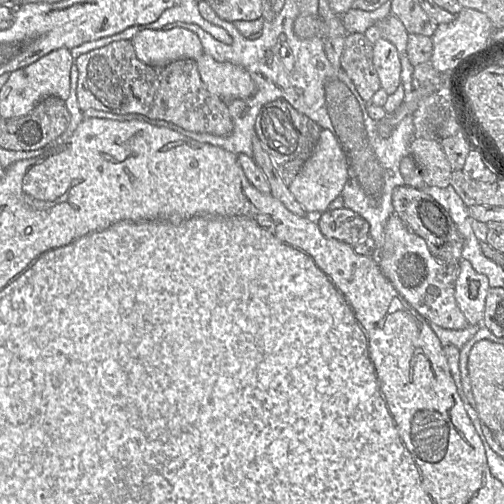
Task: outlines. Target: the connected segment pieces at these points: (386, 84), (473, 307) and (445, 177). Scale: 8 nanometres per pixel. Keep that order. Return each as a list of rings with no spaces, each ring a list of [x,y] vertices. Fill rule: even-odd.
[[[384,38],[378,39],[373,47],[373,64],[381,87],[388,95],[393,94],[401,83],[401,61],[396,47]]]
[[[465,259],[459,262],[455,299],[470,325],[483,325],[485,302],[490,289],[488,277],[475,271]]]
[[[416,137],[410,144],[410,155],[417,163],[427,186],[447,187],[450,185],[453,169],[439,140]]]

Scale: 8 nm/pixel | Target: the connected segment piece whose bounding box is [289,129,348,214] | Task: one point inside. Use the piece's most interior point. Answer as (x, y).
(322, 178)

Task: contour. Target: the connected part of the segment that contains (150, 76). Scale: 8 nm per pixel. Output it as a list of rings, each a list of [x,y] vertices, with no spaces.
[[[120,40],[80,55],[74,64],[79,71],[77,99],[82,112],[95,109],[120,115],[142,114],[171,122],[187,131],[215,136],[227,136],[233,131],[227,104],[207,90],[193,59],[179,59],[163,67],[150,66],[138,59],[130,40]]]

